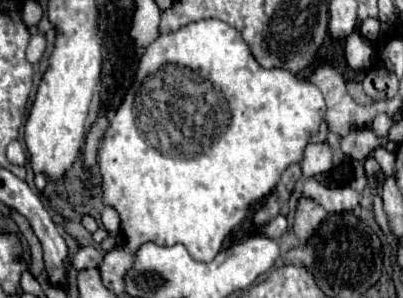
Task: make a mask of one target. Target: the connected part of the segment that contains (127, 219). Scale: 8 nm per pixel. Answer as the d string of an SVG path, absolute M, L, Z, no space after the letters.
M202 19L202 21L190 23L186 27L180 27L178 31L160 35L154 43L150 43L150 47L146 49L146 53L140 59L136 81L132 83L124 101L126 103L116 111L116 115L106 131L104 143L98 153L100 173L102 173L102 199L106 205L112 205L118 211L120 221L122 221L122 233L126 235L126 241L128 241L126 247L132 253L136 253L138 247L148 241L156 243L156 245L164 245L164 247L182 243L196 261L204 261L204 263L212 261L218 255L222 241L230 235L230 231L238 223L242 223L246 219L250 205L260 201L262 197L266 197L276 187L276 183L280 181L280 175L290 165L302 161L304 147L306 147L308 139L318 131L318 127L324 119L324 113L326 113L324 97L314 83L298 79L296 75L292 75L286 69L260 67L254 61L254 57L250 55L250 49L244 43L244 39L240 37L240 33L234 27L230 27L228 23L222 23L220 19Z

